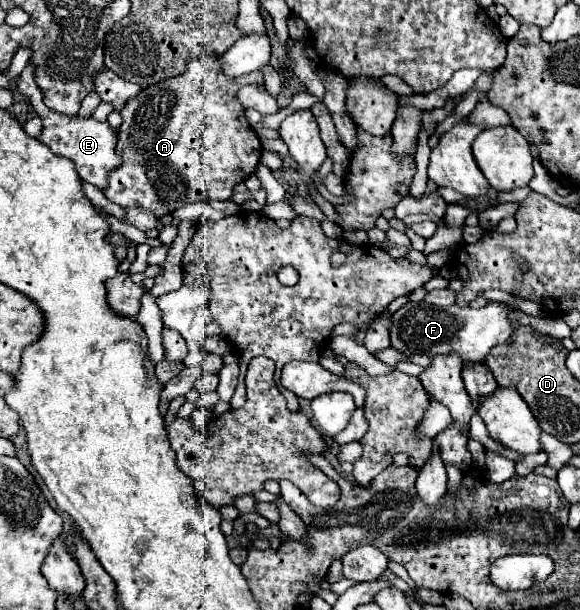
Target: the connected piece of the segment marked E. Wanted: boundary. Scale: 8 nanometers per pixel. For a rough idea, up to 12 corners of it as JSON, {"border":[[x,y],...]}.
{"border":[[32,65],[16,85],[30,97],[40,141],[68,157],[78,175],[106,187],[118,165],[116,133],[90,117],[68,117],[42,103]]}

